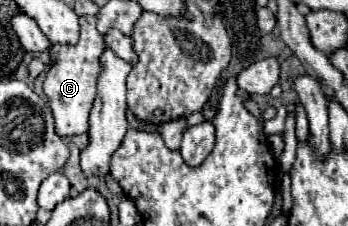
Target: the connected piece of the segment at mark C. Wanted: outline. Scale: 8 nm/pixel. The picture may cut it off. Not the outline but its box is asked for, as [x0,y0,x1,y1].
[43,16,137,138]

